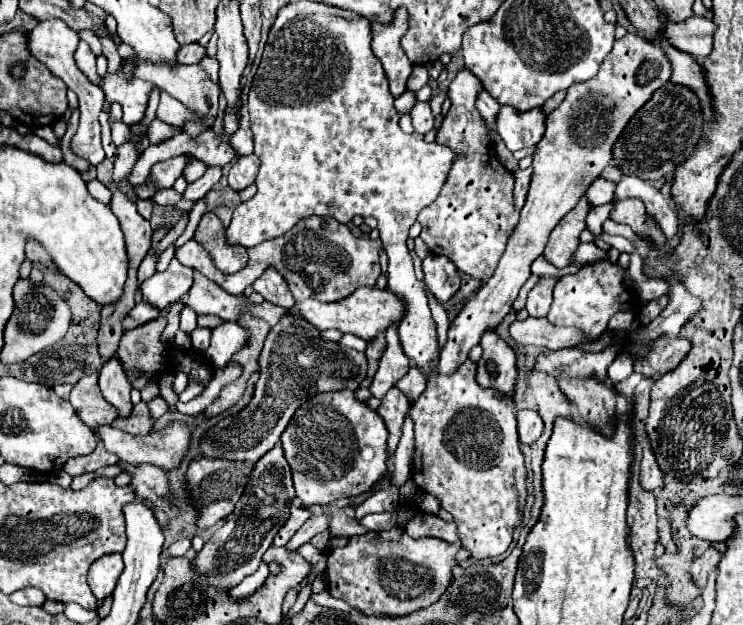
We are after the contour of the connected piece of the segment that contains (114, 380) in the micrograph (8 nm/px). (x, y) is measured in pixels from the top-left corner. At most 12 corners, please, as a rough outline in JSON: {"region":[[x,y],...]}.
{"region":[[114,356],[100,368],[100,390],[118,408],[132,410],[130,382]]}

